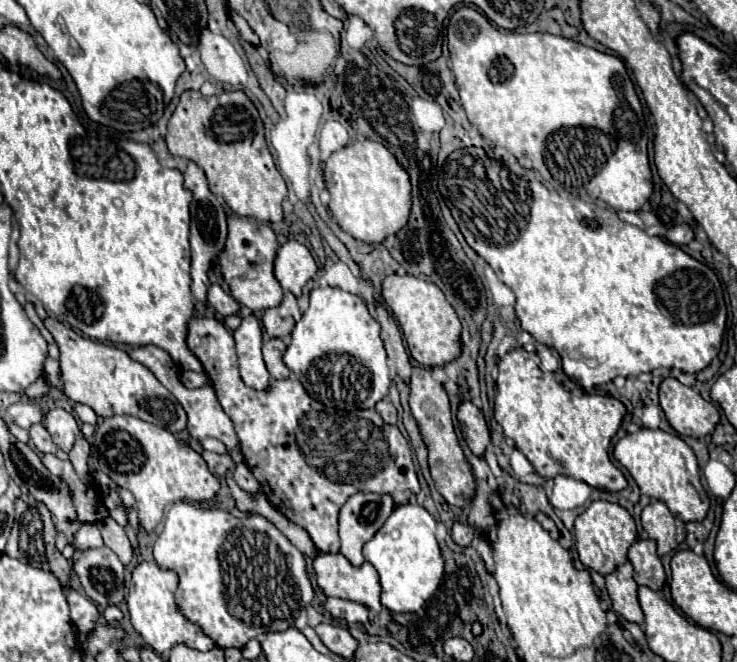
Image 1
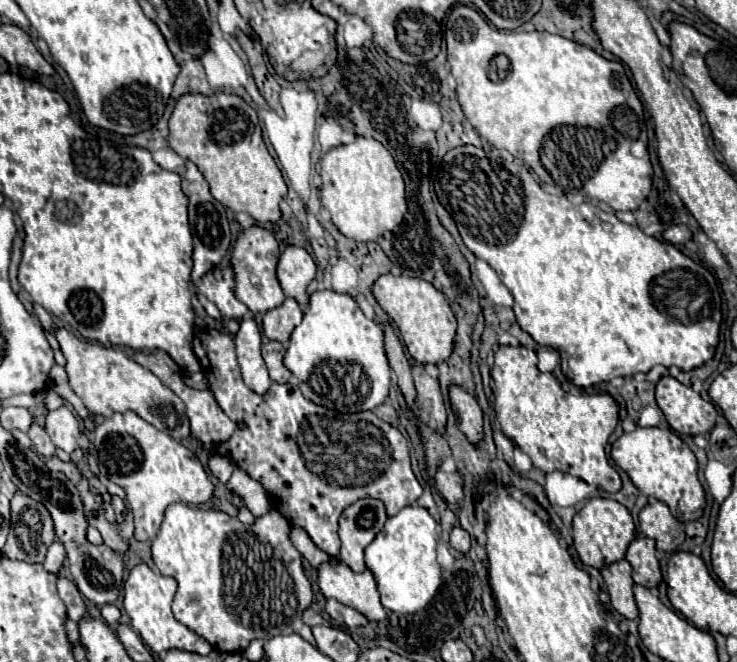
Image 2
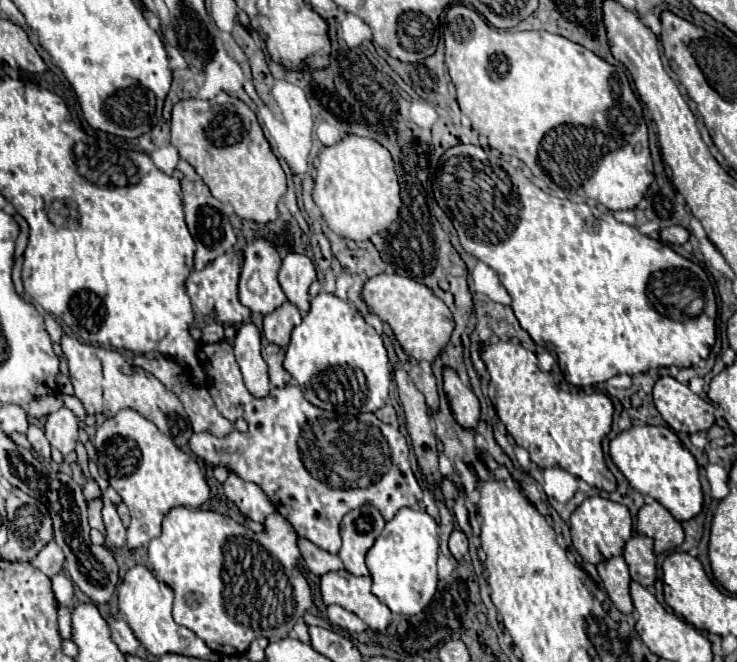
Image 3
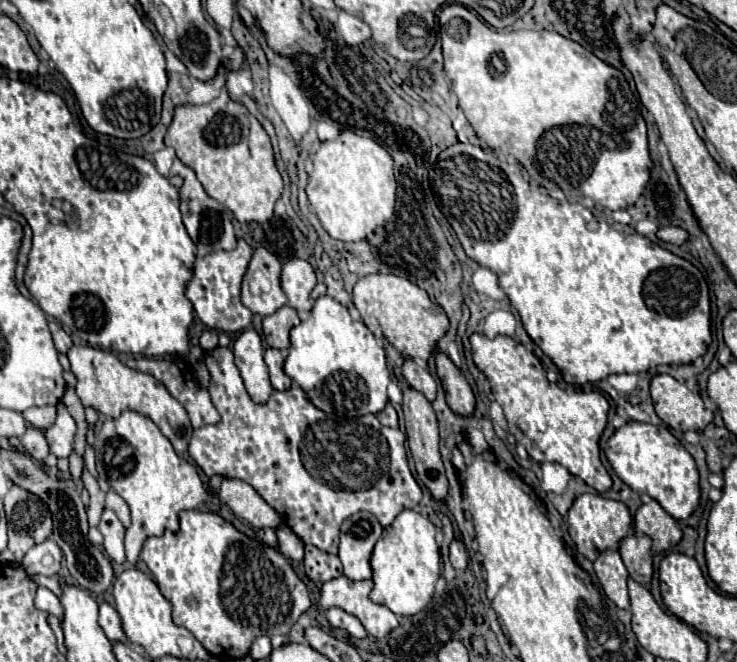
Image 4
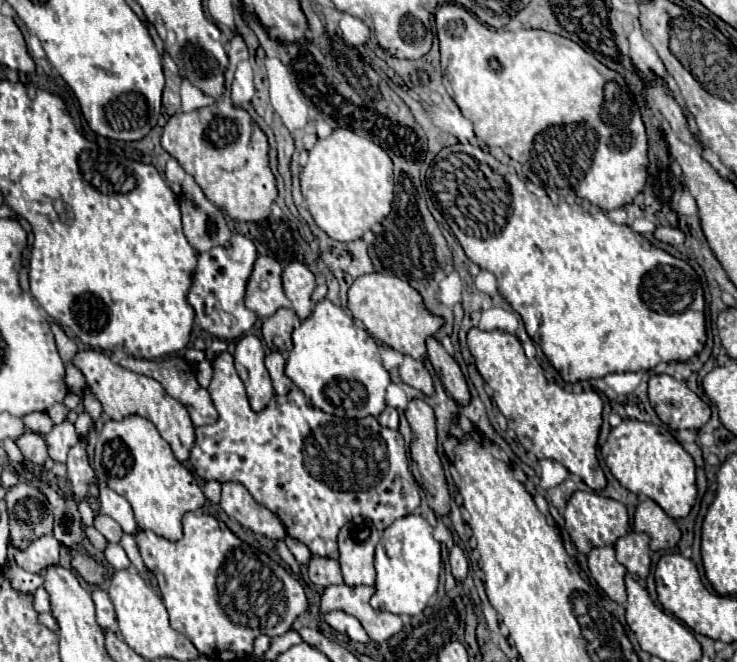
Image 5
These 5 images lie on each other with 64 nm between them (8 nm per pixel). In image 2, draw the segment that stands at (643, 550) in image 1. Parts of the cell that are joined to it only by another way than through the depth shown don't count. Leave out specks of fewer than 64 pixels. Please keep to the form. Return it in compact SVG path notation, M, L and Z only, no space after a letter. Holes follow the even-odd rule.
M636 538L626 552L626 560L632 564L634 582L650 590L658 588L662 582L662 570L654 546L656 542L652 538Z

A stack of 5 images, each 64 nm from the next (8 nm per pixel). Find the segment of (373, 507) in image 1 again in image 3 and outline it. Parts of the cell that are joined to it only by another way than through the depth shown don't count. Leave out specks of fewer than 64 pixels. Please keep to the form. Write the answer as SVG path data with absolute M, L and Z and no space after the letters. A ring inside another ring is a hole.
M366 504L348 512L340 522L342 548L338 552L346 570L354 576L366 576L368 568L364 556L384 528L384 518L378 508Z

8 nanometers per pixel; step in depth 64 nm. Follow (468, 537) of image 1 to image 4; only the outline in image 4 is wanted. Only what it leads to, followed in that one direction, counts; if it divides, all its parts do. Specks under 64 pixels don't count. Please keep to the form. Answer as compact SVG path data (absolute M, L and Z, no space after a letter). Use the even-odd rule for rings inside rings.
M454 538L450 544L450 562L456 570L464 570L468 564L468 552L466 552L466 546L460 538Z

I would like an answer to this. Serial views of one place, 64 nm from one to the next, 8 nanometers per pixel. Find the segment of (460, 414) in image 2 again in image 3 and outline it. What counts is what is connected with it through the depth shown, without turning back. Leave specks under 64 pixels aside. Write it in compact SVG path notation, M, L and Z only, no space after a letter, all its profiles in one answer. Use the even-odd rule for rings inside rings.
M450 368L444 370L444 392L448 396L452 414L456 414L456 420L462 428L474 430L480 422L480 402L474 396L470 388L466 388L458 374Z

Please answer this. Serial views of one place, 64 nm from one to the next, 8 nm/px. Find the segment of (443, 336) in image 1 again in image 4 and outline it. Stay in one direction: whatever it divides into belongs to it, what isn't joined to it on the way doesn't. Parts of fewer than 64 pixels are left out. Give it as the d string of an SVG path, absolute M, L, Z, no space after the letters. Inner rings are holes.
M372 274L358 280L354 286L354 304L366 325L369 325L368 316L376 318L390 344L402 356L408 356L412 360L428 360L438 340L450 328L448 316L442 306L432 302L430 296L408 278L400 278L394 274Z

